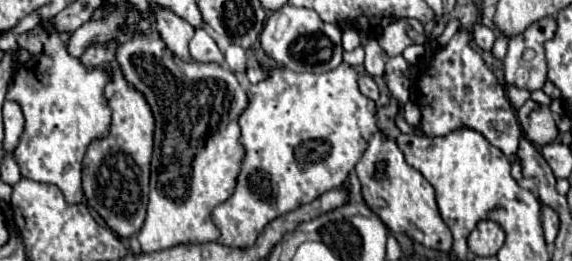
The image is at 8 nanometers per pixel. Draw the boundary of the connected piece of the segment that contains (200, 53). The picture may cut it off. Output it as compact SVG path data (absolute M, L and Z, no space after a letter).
M195 29L193 39L189 41L191 59L199 63L225 63L217 43L211 39L211 35L205 29Z

